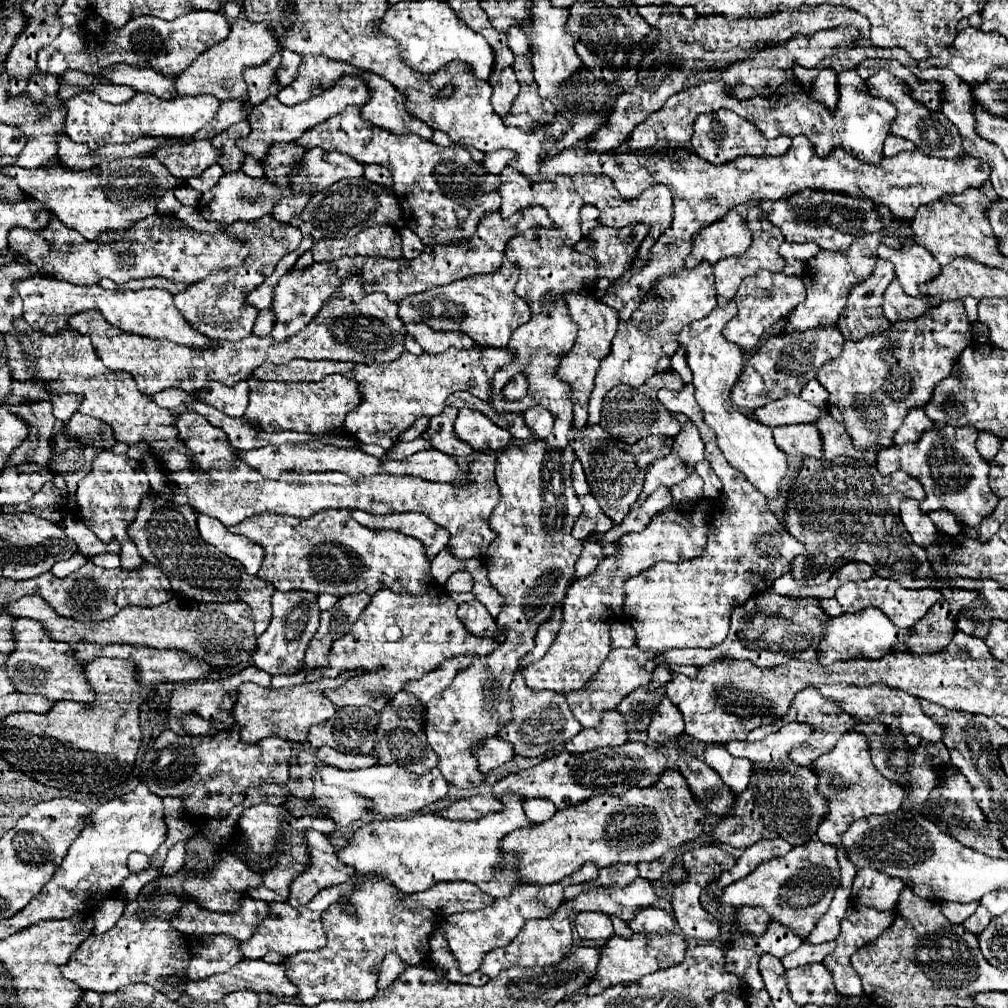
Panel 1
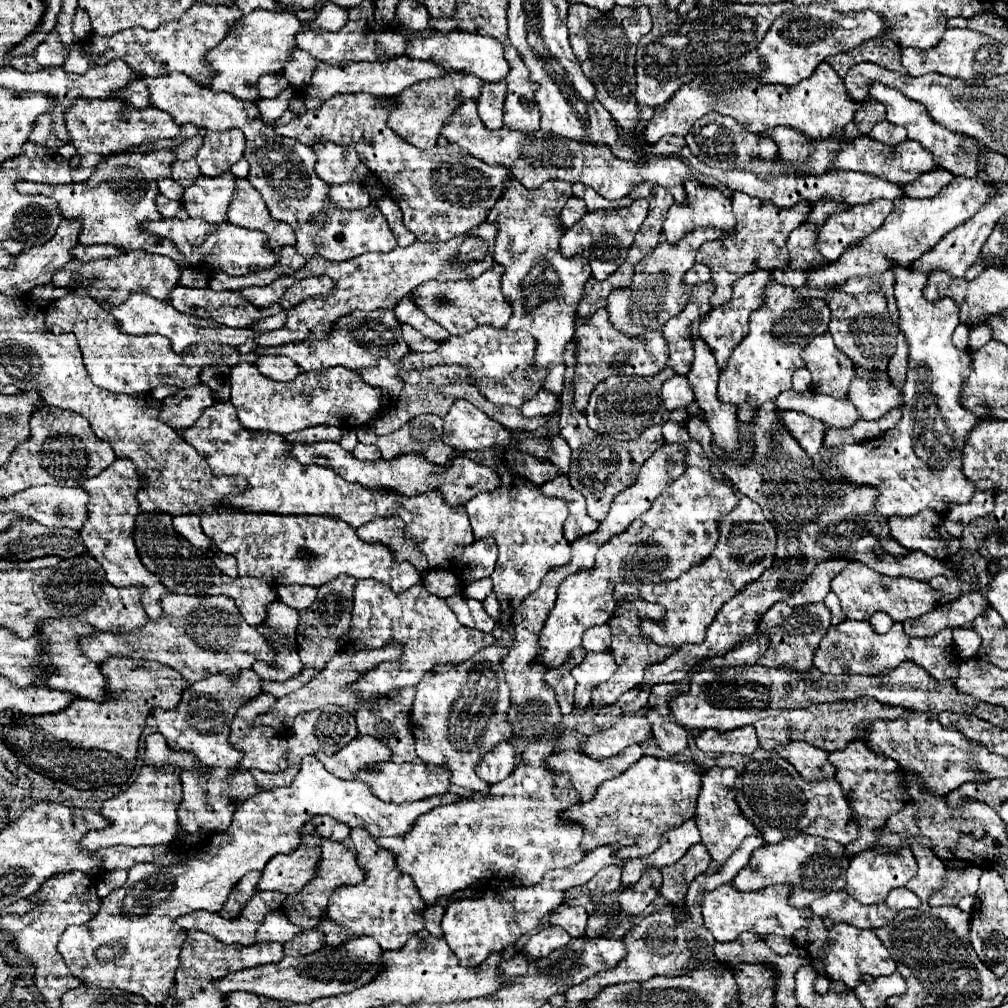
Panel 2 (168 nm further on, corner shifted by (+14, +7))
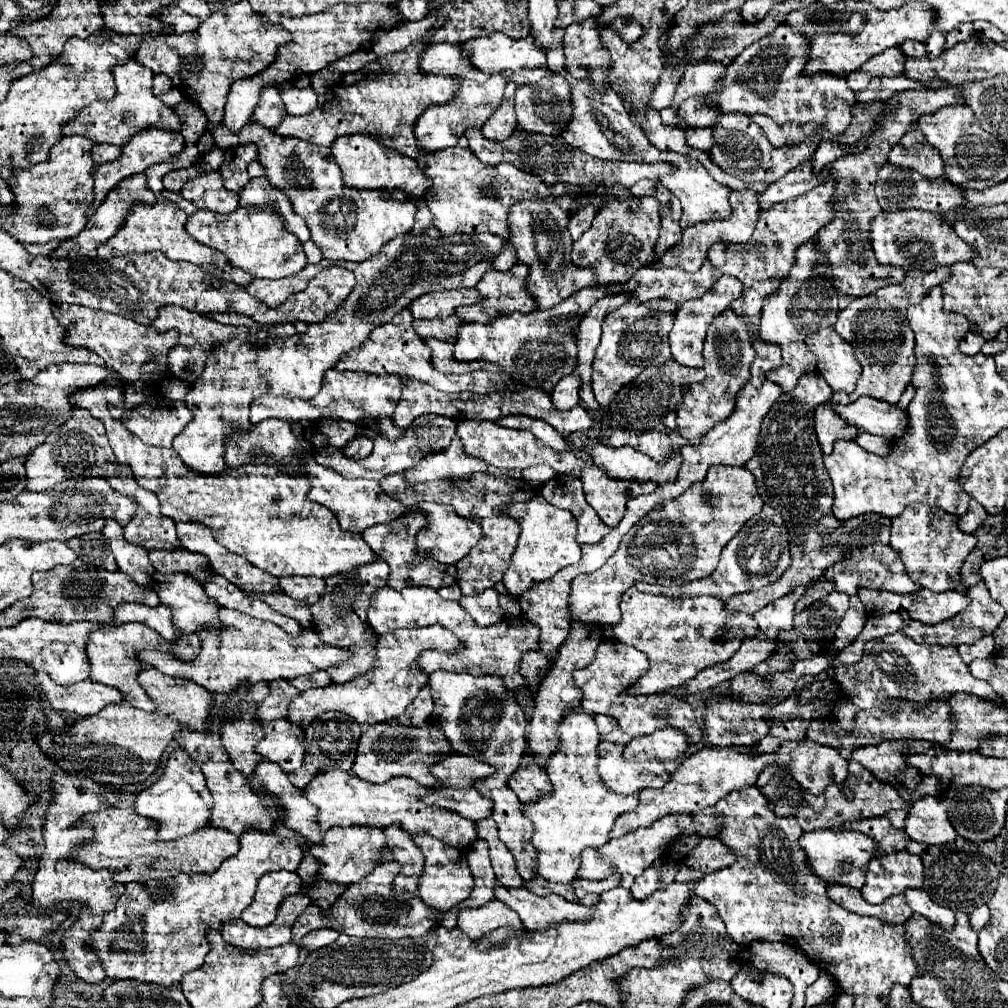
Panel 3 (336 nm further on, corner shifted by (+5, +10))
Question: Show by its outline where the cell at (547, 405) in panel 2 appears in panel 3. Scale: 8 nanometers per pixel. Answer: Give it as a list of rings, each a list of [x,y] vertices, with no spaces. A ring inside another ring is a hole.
[[[567,375],[563,377],[555,389],[551,391],[553,405],[557,409],[573,409],[579,403],[579,389],[581,389],[581,377],[579,375]]]

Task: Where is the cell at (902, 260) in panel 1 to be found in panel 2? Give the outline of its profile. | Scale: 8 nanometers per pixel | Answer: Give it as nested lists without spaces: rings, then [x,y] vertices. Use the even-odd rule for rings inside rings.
[[[892,264],[890,270],[896,276],[894,296],[900,310],[900,330],[910,346],[908,376],[902,390],[902,418],[896,428],[890,430],[890,438],[884,436],[876,442],[844,446],[832,456],[824,450],[820,454],[826,462],[840,468],[844,480],[878,486],[880,496],[876,510],[886,518],[894,514],[914,516],[924,508],[946,514],[952,506],[970,502],[976,492],[972,480],[964,480],[964,472],[960,472],[966,434],[978,422],[978,416],[960,404],[960,386],[966,382],[972,362],[968,352],[958,350],[950,340],[958,324],[956,302],[924,300],[922,288],[928,276],[924,276],[924,272],[912,272],[912,264],[904,268]]]

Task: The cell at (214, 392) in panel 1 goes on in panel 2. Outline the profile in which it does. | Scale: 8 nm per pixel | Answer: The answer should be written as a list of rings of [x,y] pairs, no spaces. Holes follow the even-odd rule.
[[[196,384],[192,388],[178,390],[178,394],[165,398],[162,404],[160,418],[172,428],[186,428],[194,424],[200,412],[214,404],[212,392],[204,388],[204,384]]]

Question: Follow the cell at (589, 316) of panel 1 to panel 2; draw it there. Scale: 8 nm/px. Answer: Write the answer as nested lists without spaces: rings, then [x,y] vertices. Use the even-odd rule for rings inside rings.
[[[606,308],[588,316],[586,324],[576,326],[574,340],[576,340],[574,406],[576,406],[578,412],[584,412],[592,388],[600,380],[612,376],[614,370],[618,374],[630,374],[630,376],[652,376],[666,366],[666,358],[668,358],[668,344],[666,344],[660,330],[658,332],[644,332],[640,336],[620,334],[618,330],[612,328]]]

